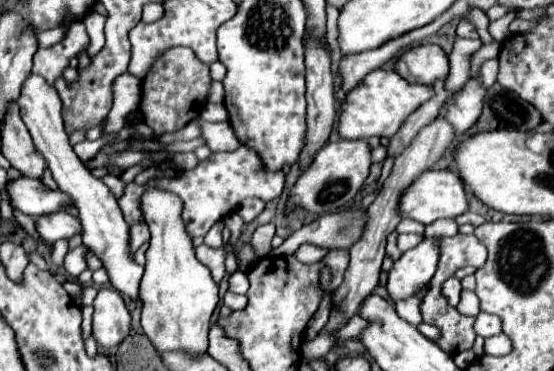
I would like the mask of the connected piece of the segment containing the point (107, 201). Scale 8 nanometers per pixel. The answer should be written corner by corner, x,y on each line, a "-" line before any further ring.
31,73
31,77
25,81
25,87
21,89
19,107
21,107
21,119
27,125
37,151
45,157
47,167
53,173
53,179
57,181
59,189
71,197
73,205
79,211
83,243
103,261
111,285
119,293
133,297
135,303
139,305
137,289
143,277
143,267
129,259
129,225
123,219
123,213
117,205
117,197
109,191
109,187
101,179
93,177
91,171
85,167
85,163
73,153
69,135
65,133
63,127
63,113
61,113
63,107
57,91
51,85
47,85
41,77

